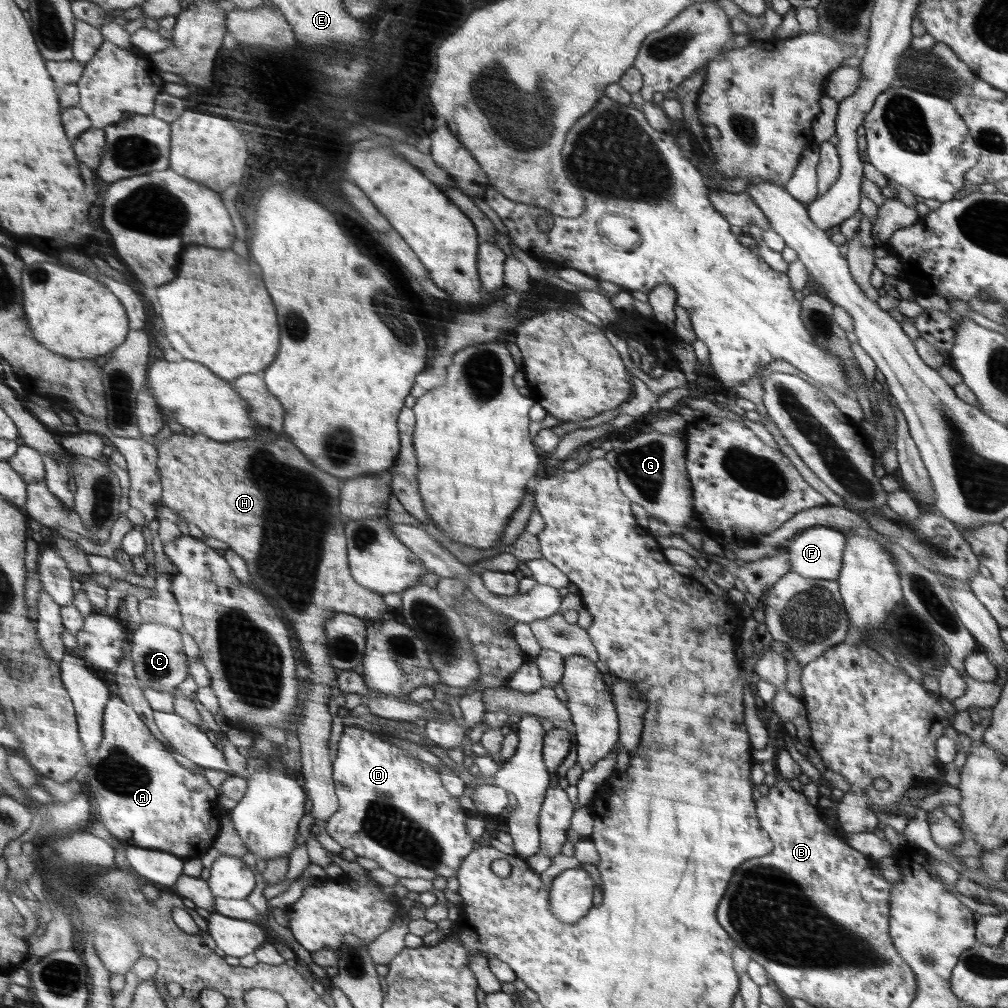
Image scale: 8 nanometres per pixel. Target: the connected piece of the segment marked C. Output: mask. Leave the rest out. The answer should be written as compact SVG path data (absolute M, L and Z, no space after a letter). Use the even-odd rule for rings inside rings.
M143 622L139 630L132 634L133 655L135 667L139 679L144 683L145 687L160 690L162 692L177 692L179 686L184 684L191 675L192 659L184 652L184 640L182 640L183 630L172 628L167 624L146 623Z

